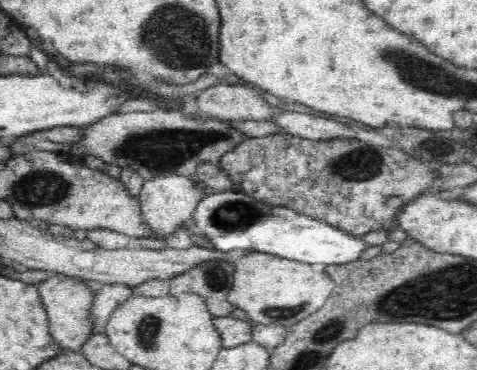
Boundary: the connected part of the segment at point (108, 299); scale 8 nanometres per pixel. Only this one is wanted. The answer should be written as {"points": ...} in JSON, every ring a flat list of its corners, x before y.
{"points":[[124,283,103,284,96,292,96,299,94,299,94,305,92,305,92,314,96,318,96,327,94,327,92,334,103,330,103,325,107,322,113,309,132,296,134,286]]}

